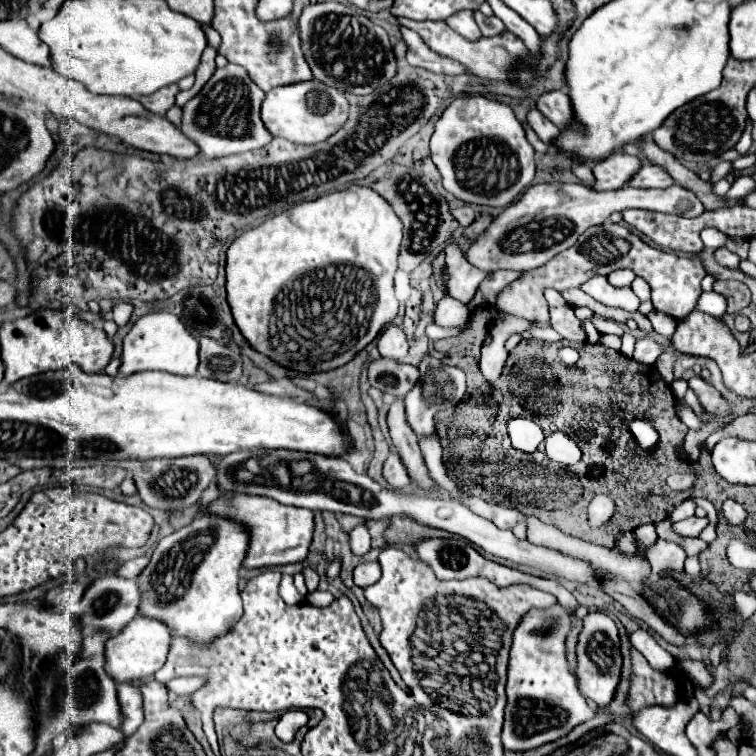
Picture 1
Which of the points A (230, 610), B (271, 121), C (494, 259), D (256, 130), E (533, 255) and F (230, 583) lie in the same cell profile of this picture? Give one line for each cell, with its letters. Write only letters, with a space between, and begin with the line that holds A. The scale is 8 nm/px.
A F
B
C E
D

